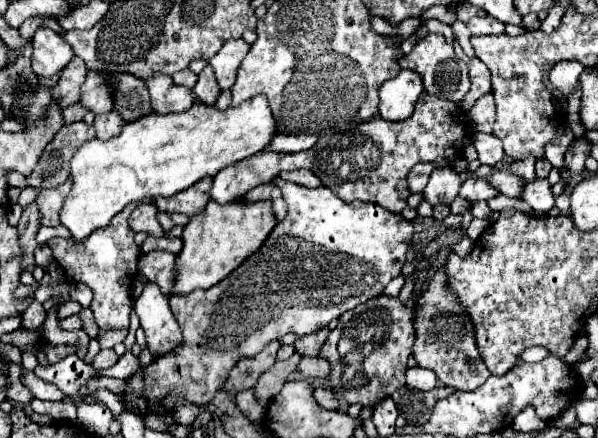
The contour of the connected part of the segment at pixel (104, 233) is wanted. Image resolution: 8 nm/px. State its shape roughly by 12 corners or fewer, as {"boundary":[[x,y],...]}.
{"boundary":[[127,218],[75,242],[51,238],[69,282],[95,294],[101,330],[129,328],[139,248]]}

